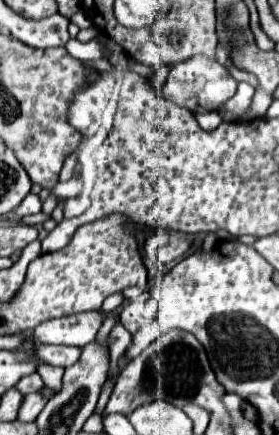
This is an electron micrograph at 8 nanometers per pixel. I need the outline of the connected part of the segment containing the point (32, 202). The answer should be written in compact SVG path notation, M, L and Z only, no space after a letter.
M28 193L28 195L24 197L24 201L18 205L16 213L18 213L18 217L24 217L24 215L40 213L40 209L42 209L42 201L40 201L40 197L38 197L36 193Z

